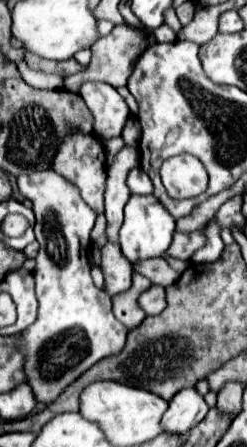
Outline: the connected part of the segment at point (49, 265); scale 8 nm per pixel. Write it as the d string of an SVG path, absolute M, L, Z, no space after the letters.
M33 171L23 173L17 177L19 193L33 201L33 213L37 219L35 225L35 237L39 241L39 253L37 253L37 265L33 271L35 277L35 289L37 289L37 301L39 301L39 315L37 321L27 327L19 337L19 347L25 353L25 373L27 383L33 387L35 399L39 403L51 403L55 401L61 391L73 383L83 371L93 367L97 361L105 359L107 355L117 355L127 337L127 329L115 319L111 311L111 299L105 291L97 289L91 279L91 265L87 259L87 247L89 247L89 233L95 225L97 213L81 199L79 189L69 183L65 177L61 177L55 171Z

